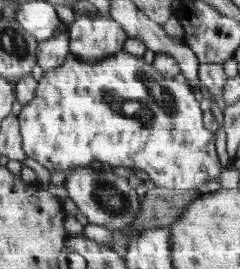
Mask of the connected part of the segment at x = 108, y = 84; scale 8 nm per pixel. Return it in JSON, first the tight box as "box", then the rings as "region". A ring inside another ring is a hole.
{"box":[17,49,224,192],"region":[[[125,49],[99,63],[85,63],[69,55],[61,67],[43,72],[36,95],[17,116],[27,157],[35,159],[50,173],[68,173],[75,167],[100,161],[111,167],[140,169],[149,174],[158,187],[174,192],[199,189],[224,171],[217,158],[215,134],[205,129],[195,87],[165,77],[153,63],[147,64]]]}

